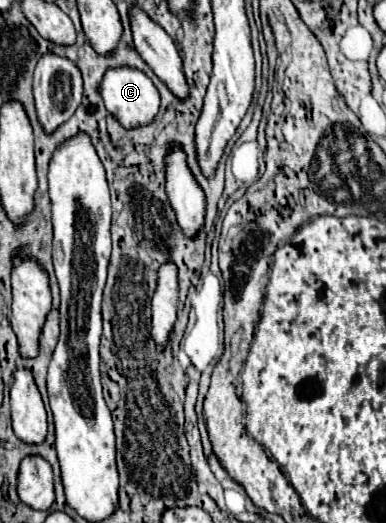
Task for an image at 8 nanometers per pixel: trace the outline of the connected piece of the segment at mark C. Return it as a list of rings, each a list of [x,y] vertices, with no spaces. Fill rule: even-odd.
[[[107,70],[101,84],[101,96],[105,100],[105,108],[115,116],[115,120],[119,120],[119,124],[123,124],[123,128],[141,128],[143,124],[151,124],[159,112],[159,92],[141,70]]]

